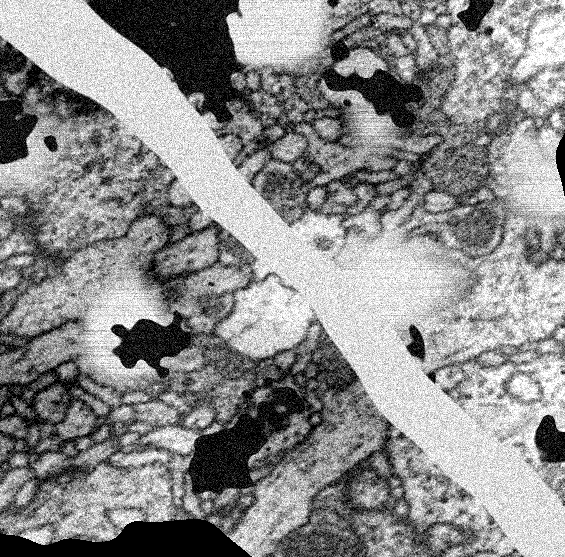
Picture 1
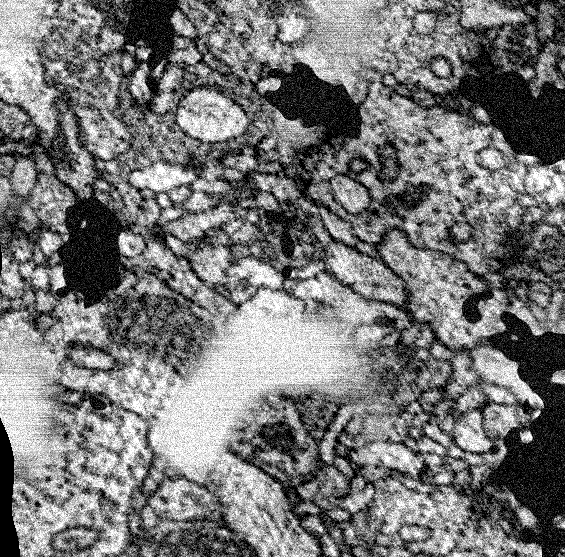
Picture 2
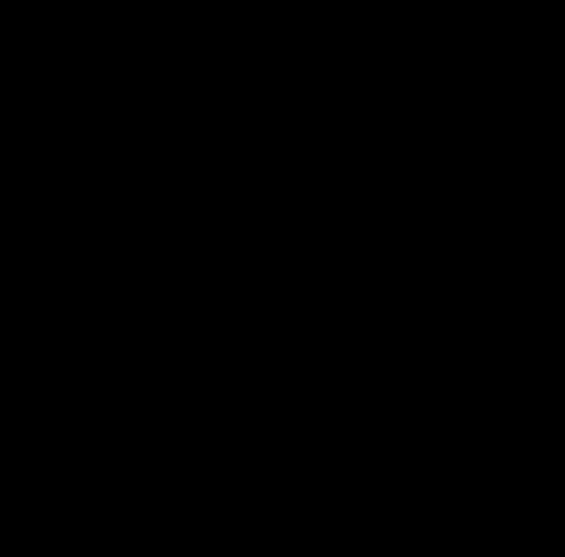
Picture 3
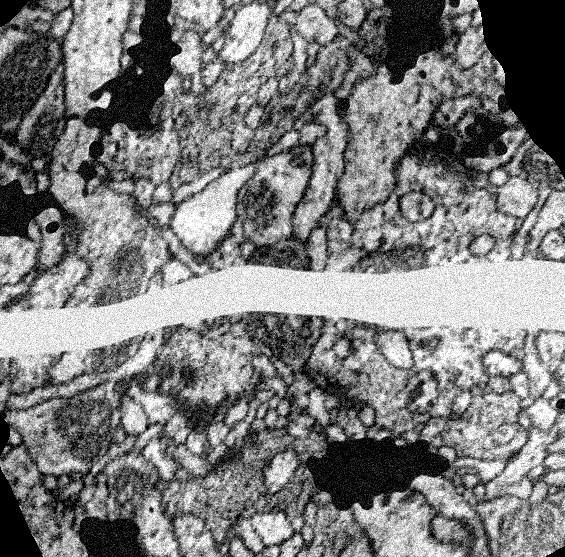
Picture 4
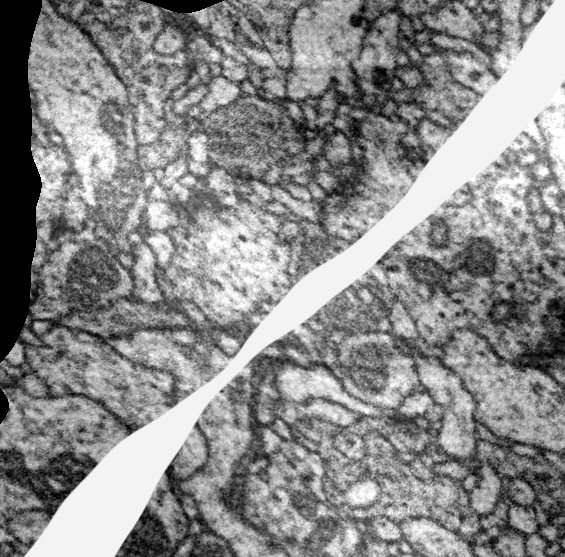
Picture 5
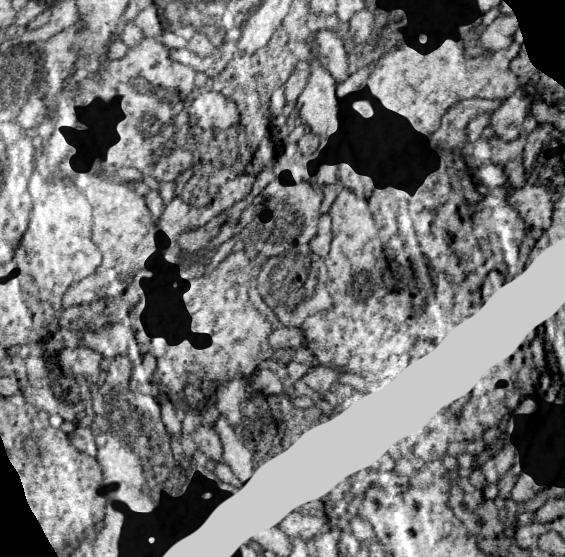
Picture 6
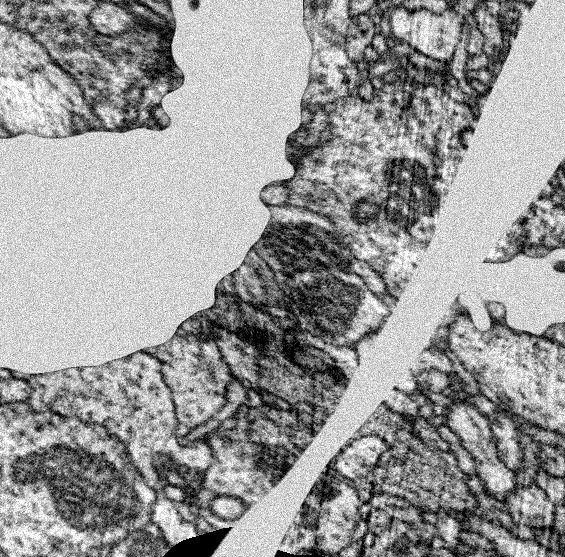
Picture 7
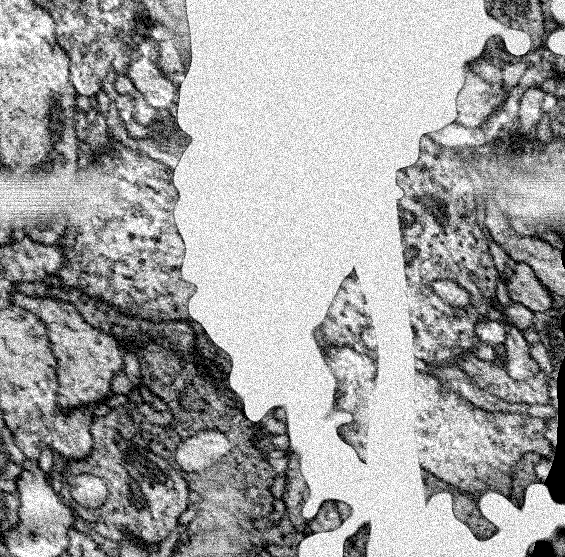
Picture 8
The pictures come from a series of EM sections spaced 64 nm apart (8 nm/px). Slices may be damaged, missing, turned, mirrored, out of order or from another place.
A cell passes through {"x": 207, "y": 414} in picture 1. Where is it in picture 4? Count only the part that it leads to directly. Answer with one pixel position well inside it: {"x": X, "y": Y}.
{"x": 210, "y": 72}

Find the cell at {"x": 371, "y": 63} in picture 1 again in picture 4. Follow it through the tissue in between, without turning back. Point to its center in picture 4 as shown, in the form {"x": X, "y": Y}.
{"x": 280, "y": 470}

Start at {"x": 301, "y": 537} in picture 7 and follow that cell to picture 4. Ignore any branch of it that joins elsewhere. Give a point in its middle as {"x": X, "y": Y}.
{"x": 139, "y": 136}

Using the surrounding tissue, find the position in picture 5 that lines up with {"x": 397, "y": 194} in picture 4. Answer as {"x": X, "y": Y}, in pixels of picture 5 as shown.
{"x": 491, "y": 326}

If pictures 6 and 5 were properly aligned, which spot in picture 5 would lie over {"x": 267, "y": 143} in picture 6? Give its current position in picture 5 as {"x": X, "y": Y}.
{"x": 398, "y": 438}

